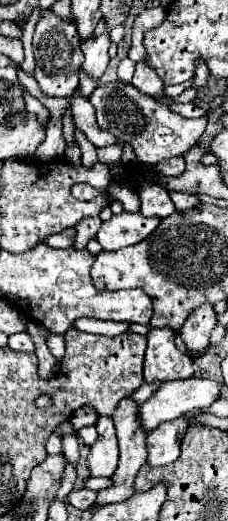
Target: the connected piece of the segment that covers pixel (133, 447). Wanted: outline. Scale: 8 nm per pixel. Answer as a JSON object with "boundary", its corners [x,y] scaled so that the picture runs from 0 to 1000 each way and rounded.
{"boundary":[[[548,764],[513,775],[513,787],[496,791],[496,810],[504,810],[504,825],[513,825],[513,845],[522,845],[522,894],[513,906],[496,910],[496,937],[478,940],[443,940],[425,948],[425,967],[487,967],[487,964],[531,964],[548,956],[566,956],[583,948],[583,921],[610,906],[610,898],[636,891],[645,879],[645,856],[636,856],[636,825],[627,814],[610,806],[610,772],[592,772],[583,764]]]}

